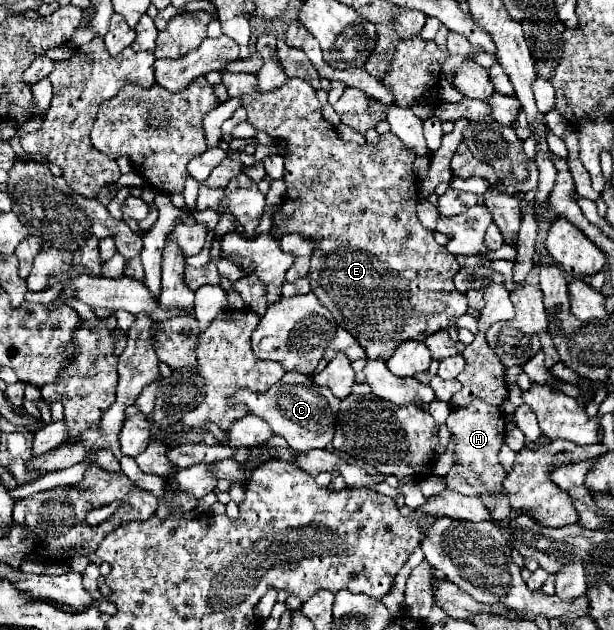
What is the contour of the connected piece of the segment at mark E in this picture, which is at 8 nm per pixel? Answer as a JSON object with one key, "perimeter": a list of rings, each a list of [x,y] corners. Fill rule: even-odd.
{"perimeter":[[[221,72],[221,78],[223,78],[223,86],[227,88],[229,96],[239,96],[243,100],[243,108],[247,110],[247,122],[255,130],[267,132],[279,146],[285,148],[285,156],[283,156],[285,158],[285,176],[283,176],[283,180],[287,184],[287,192],[285,192],[283,204],[271,216],[271,222],[273,222],[271,236],[279,242],[285,234],[301,234],[303,238],[307,238],[307,240],[311,240],[315,244],[315,252],[313,252],[313,258],[311,258],[311,268],[309,268],[309,274],[307,274],[307,280],[311,282],[311,292],[333,314],[337,324],[341,328],[345,328],[345,330],[349,330],[359,340],[359,344],[367,352],[367,358],[383,358],[383,360],[387,360],[387,358],[391,358],[391,354],[395,352],[395,346],[399,346],[399,342],[425,340],[433,332],[455,324],[455,320],[467,312],[467,298],[463,294],[459,294],[455,290],[455,284],[453,284],[453,276],[459,270],[457,258],[453,254],[449,254],[445,246],[437,244],[435,238],[433,238],[433,232],[427,230],[425,226],[421,226],[421,222],[417,218],[415,206],[419,202],[419,186],[417,186],[419,182],[417,182],[417,178],[415,178],[415,174],[411,170],[415,154],[411,154],[411,150],[403,150],[399,138],[395,138],[395,134],[391,134],[391,132],[381,134],[379,142],[375,146],[373,144],[363,144],[361,146],[361,144],[355,144],[355,142],[341,140],[337,136],[337,132],[335,132],[335,126],[323,118],[321,102],[317,100],[317,92],[311,88],[309,82],[305,82],[301,78],[291,78],[283,88],[273,90],[273,92],[265,92],[265,94],[257,92],[257,76],[255,74]]]}

